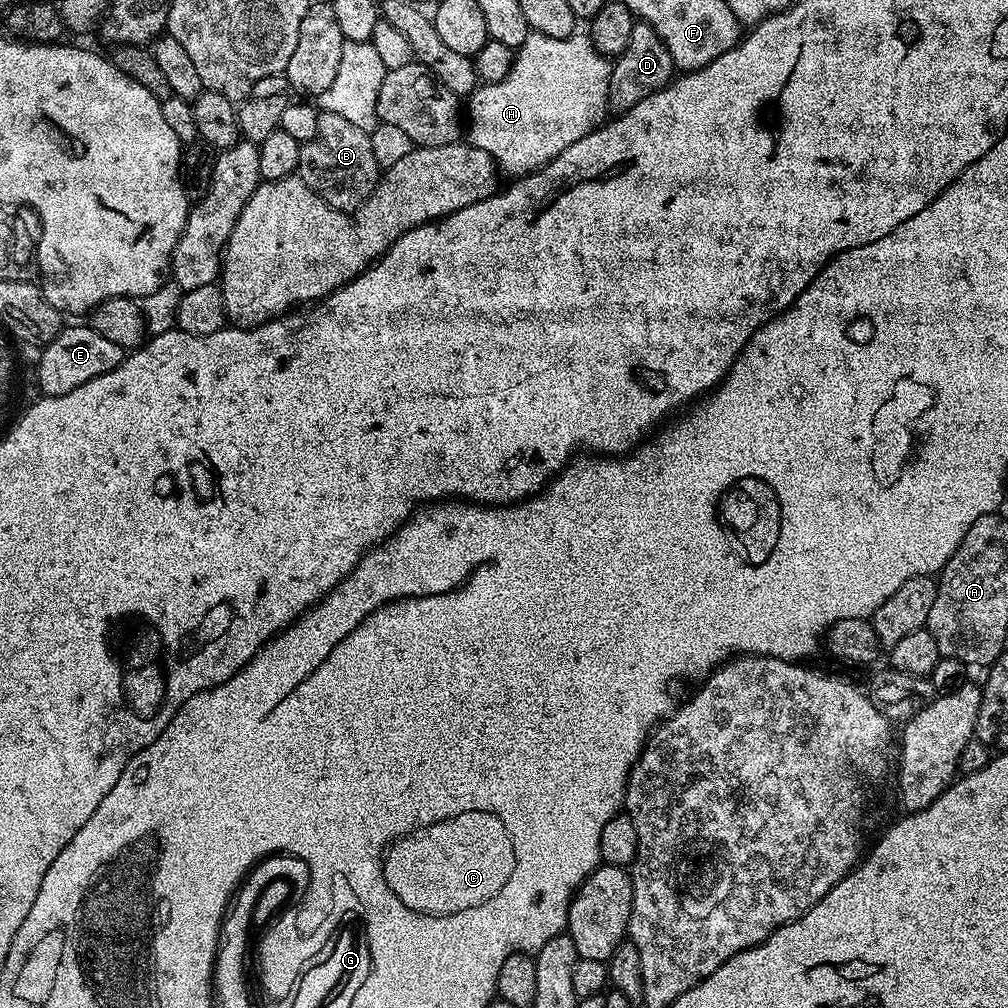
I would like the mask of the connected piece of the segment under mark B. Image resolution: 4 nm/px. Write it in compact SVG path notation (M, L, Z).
M321 111L318 115L316 137L301 143L298 175L331 208L351 214L375 190L380 182L382 169L375 161L369 133L358 130L358 126L346 122L346 118L341 118L339 114Z

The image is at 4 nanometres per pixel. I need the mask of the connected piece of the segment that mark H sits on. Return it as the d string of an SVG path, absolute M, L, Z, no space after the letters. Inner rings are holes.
M529 31L526 42L515 49L510 74L497 84L481 83L467 101L467 139L478 150L486 150L501 173L509 172L509 177L519 178L529 172L537 172L558 158L566 146L574 146L578 138L586 138L586 134L605 123L609 115L607 112L610 112L608 95L612 64L609 57L603 56L594 47L587 35L580 35L550 38L541 32Z

